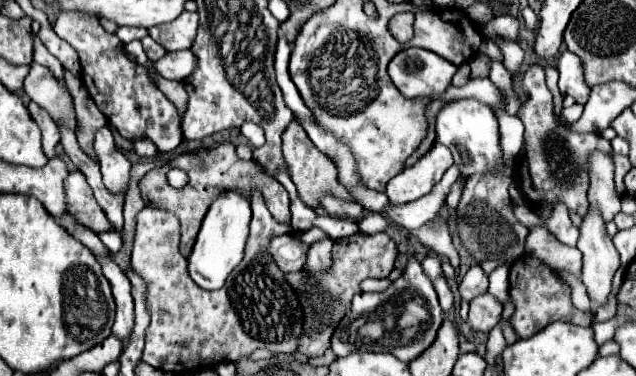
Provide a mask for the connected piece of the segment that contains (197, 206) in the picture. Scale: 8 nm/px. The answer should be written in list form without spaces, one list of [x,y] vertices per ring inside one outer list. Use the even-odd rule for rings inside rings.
[[[223,142],[219,144],[217,148],[213,150],[207,150],[207,154],[189,154],[189,152],[183,152],[181,156],[177,156],[173,162],[161,166],[161,168],[155,168],[151,172],[147,172],[141,180],[141,192],[143,192],[143,198],[147,198],[147,202],[155,208],[163,208],[163,210],[169,210],[173,214],[179,216],[181,220],[181,254],[187,258],[189,252],[191,252],[191,246],[195,244],[195,236],[199,232],[199,226],[201,226],[201,220],[203,216],[207,214],[211,202],[223,192],[223,190],[229,190],[229,188],[239,188],[239,190],[251,190],[253,186],[257,186],[261,192],[263,192],[263,198],[265,198],[265,204],[269,208],[269,212],[273,214],[273,218],[277,222],[289,222],[289,194],[287,190],[275,180],[271,178],[267,172],[263,172],[259,168],[259,164],[255,162],[243,162],[241,158],[237,158],[235,154],[235,146],[231,142]],[[171,168],[181,168],[187,172],[189,176],[189,184],[181,190],[175,190],[167,184],[167,172]]]

